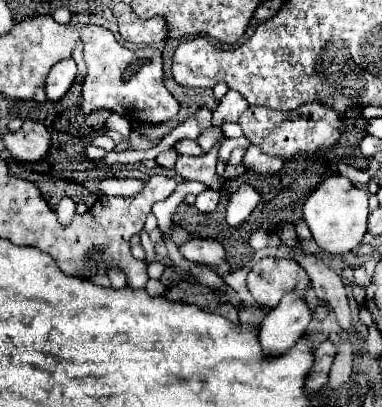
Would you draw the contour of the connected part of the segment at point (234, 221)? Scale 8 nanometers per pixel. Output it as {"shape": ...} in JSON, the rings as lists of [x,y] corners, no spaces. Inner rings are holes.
{"shape":[[[249,184],[241,185],[228,202],[226,221],[230,225],[240,225],[242,221],[248,219],[260,200],[260,194],[253,186]]]}

